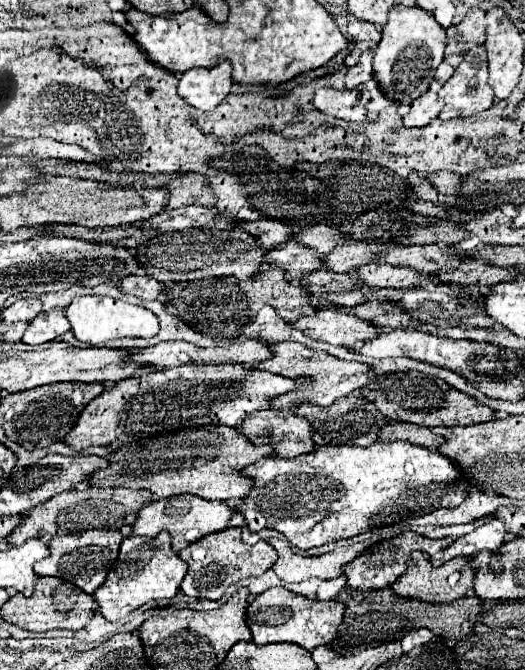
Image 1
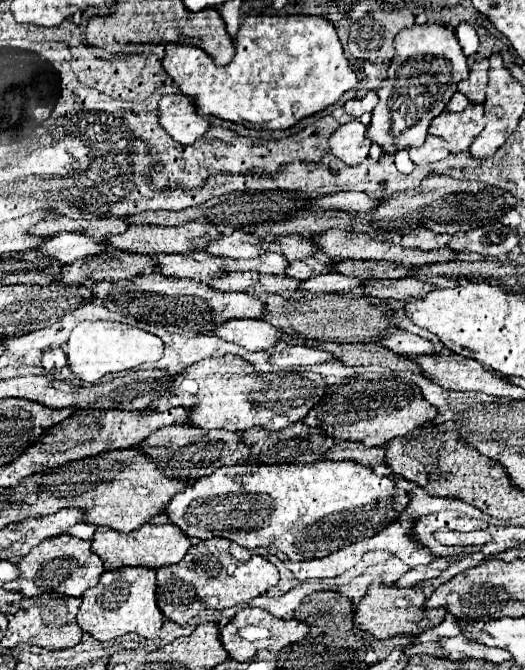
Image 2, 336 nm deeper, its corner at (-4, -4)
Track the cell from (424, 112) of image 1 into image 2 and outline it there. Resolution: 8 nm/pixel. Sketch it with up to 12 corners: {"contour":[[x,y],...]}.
{"contour":[[428,135],[424,145],[412,147],[416,165],[430,165],[452,153],[442,137]]}

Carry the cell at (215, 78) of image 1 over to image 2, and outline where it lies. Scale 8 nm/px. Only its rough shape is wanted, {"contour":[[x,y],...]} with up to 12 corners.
{"contour":[[164,95],[160,125],[184,145],[210,127],[188,95]]}

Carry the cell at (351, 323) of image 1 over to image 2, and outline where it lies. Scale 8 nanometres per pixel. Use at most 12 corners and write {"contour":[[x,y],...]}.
{"contour":[[232,319],[214,331],[248,351],[270,351],[282,333],[262,319]]}

